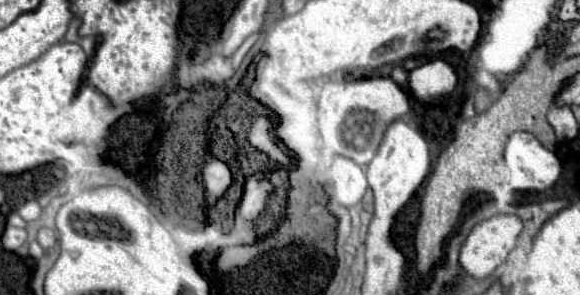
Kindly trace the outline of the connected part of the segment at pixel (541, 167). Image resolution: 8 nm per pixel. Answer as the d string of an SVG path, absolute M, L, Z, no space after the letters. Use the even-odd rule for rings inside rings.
M524 132L508 138L504 162L510 170L510 186L520 192L544 192L554 186L562 172L559 157Z

